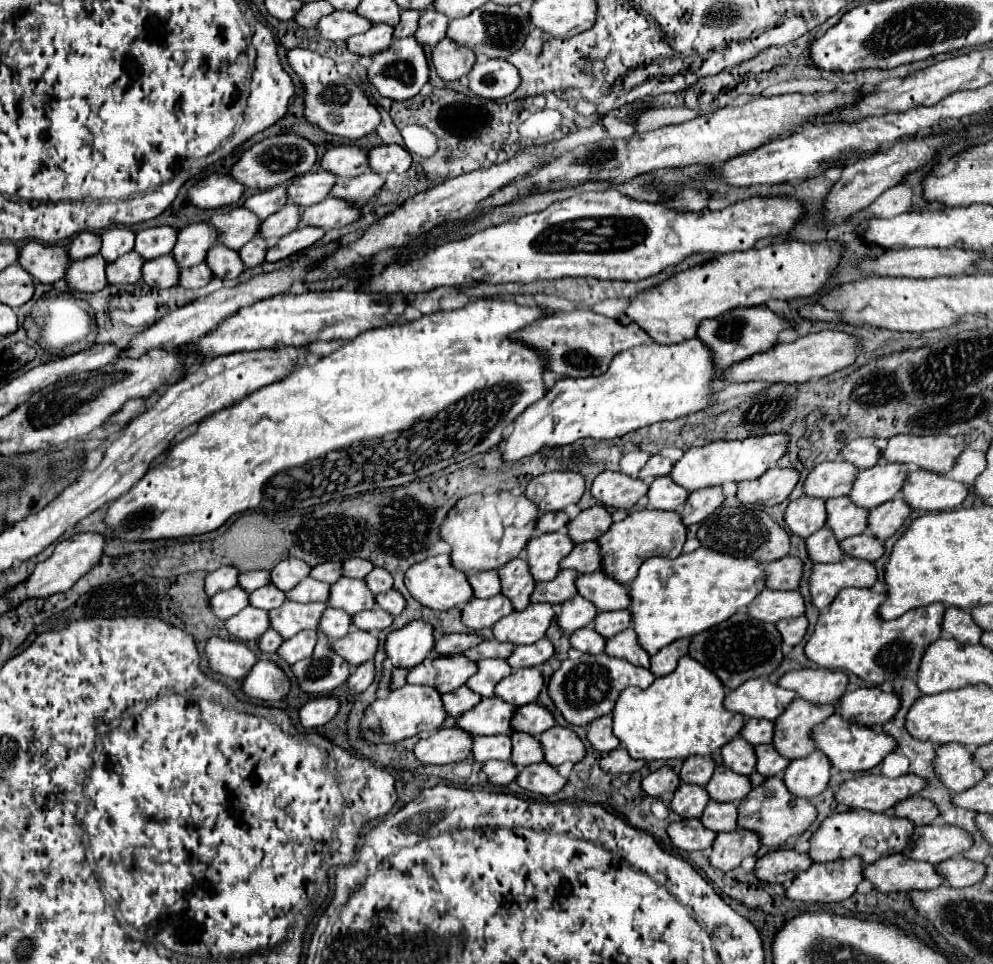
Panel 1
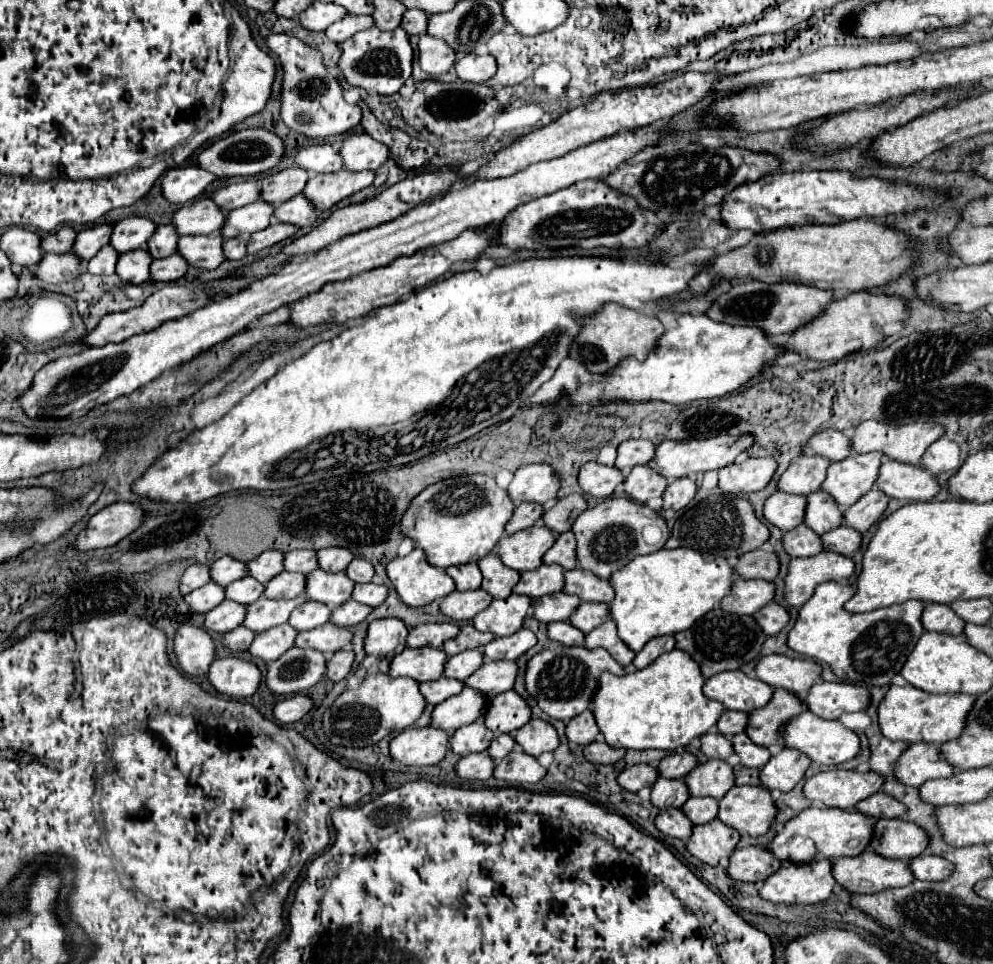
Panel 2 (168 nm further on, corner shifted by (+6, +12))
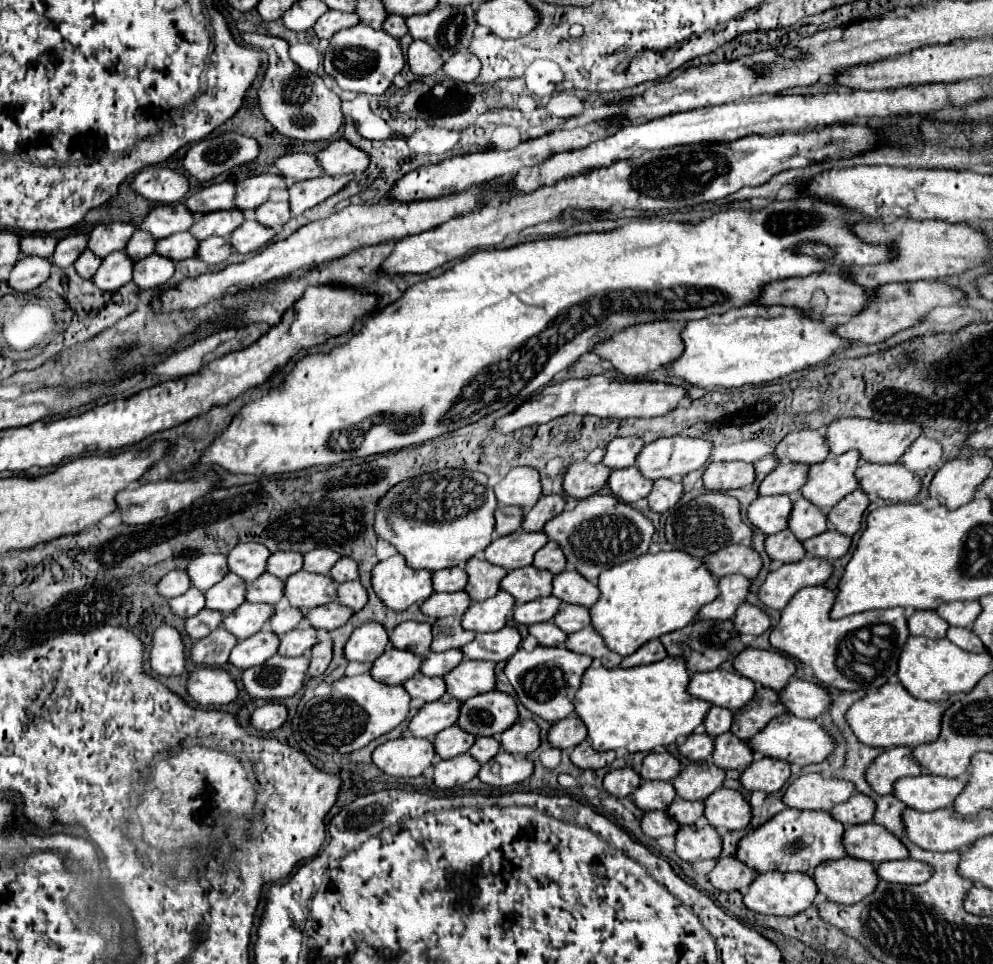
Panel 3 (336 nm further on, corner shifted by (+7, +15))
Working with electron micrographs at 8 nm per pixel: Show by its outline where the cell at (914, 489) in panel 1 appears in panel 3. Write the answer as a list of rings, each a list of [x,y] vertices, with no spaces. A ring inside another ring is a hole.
[[[866,462],[856,470],[860,488],[892,502],[910,502],[920,492],[920,478],[902,464]]]

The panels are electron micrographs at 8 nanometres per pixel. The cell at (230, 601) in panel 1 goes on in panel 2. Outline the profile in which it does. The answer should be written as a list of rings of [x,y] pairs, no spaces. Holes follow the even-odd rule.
[[[207,583],[207,585],[191,591],[183,599],[187,601],[187,605],[193,611],[207,613],[207,611],[211,611],[213,607],[217,607],[225,599],[225,589],[223,587],[217,587],[217,583]]]

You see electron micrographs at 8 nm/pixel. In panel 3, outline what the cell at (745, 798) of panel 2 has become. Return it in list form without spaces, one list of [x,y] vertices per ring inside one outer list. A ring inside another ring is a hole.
[[[722,786],[712,796],[708,796],[704,804],[706,804],[704,818],[720,832],[744,830],[752,820],[750,804],[738,790]]]

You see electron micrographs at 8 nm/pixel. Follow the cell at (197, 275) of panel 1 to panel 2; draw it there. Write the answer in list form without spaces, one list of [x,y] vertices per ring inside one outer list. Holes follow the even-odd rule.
[[[173,253],[173,255],[165,257],[165,259],[155,259],[151,263],[149,271],[151,271],[151,279],[155,283],[167,283],[167,281],[177,281],[177,279],[185,277],[187,267],[189,265],[185,265],[181,255]]]

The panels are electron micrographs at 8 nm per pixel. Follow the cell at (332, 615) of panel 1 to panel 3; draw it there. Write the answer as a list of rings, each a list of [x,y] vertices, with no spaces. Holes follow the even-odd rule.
[[[282,600],[276,608],[276,614],[270,620],[270,628],[278,636],[282,636],[282,634],[298,628],[302,622],[304,622],[304,612],[300,608],[292,608],[286,600]]]

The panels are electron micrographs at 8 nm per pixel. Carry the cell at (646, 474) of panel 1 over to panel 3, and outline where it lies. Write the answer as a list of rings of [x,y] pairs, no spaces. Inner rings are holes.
[[[614,438],[608,446],[606,446],[606,456],[604,456],[604,464],[612,470],[616,468],[628,468],[624,464],[636,464],[636,456],[640,454],[640,450],[644,448],[644,440],[642,438]]]

